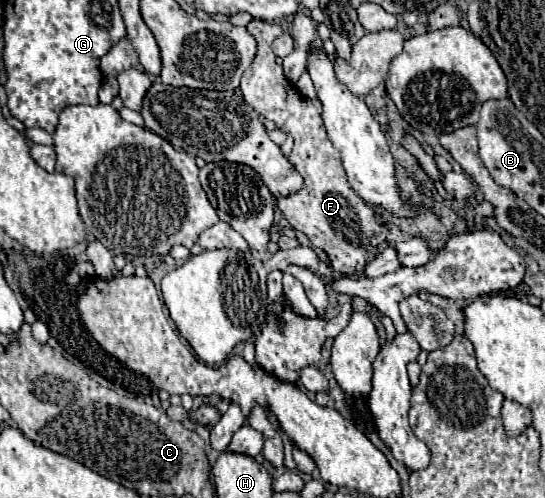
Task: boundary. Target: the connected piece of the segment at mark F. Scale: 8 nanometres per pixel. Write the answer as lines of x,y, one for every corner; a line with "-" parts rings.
253,20
247,24
247,30
257,40
257,56
253,64
245,70
241,78
243,98
263,116
277,124
279,130
291,134
295,138
293,152
289,162
297,168
297,172
305,180
305,188
293,196
279,198
277,206
289,224
307,234
313,242
313,248
321,248
327,252
329,262
339,272
355,272
361,270
367,260
371,262
377,256
377,244
387,240
387,228
379,222
381,218
369,208
359,194
349,186
345,170
341,166
339,150
327,138
323,118
321,118
321,102
305,98
285,76
283,68
277,66
275,54
271,50
271,42
283,34
279,24

